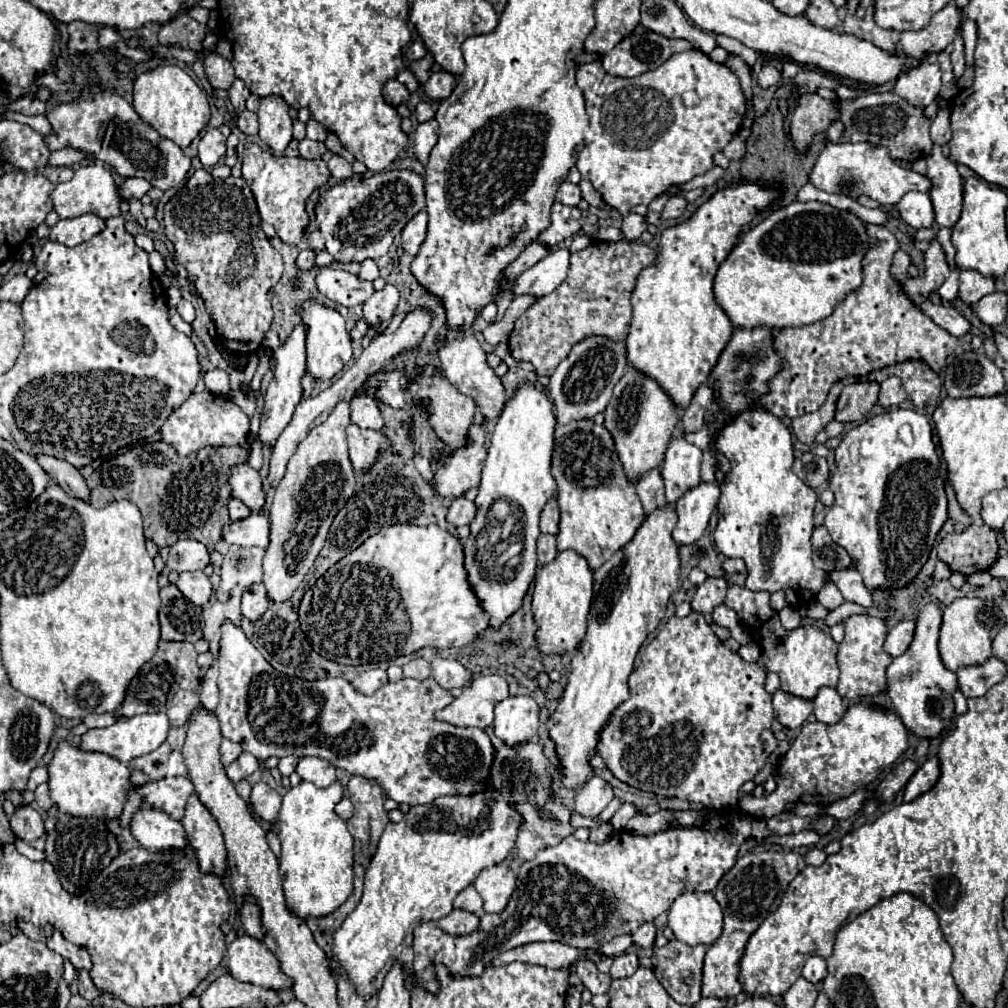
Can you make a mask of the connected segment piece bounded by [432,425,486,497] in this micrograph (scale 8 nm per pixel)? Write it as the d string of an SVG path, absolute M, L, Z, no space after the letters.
M472 425L468 447L446 451L444 459L432 463L436 491L442 497L460 497L480 483L482 463L486 459L484 437L484 429Z

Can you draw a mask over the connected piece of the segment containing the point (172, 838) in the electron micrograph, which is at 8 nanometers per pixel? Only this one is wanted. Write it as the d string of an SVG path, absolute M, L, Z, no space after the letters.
M142 807L134 813L130 831L144 849L154 853L186 849L186 837L180 821L174 821L164 811L152 807Z

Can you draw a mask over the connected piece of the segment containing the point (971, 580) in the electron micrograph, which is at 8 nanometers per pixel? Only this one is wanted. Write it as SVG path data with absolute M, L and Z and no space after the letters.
M977 571L972 575L967 577L967 583L974 587L982 587L987 585L993 577L990 575L989 571Z

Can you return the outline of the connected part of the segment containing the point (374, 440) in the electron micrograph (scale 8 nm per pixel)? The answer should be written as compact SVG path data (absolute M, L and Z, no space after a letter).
M354 423L346 427L346 435L348 435L350 461L356 471L362 471L368 465L372 465L378 459L380 449L388 447L388 439L382 433L372 429L360 429Z

